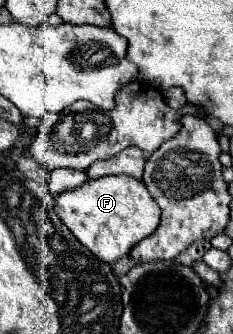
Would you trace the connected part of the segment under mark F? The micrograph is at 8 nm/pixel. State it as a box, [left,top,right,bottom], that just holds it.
[55,176,159,264]

